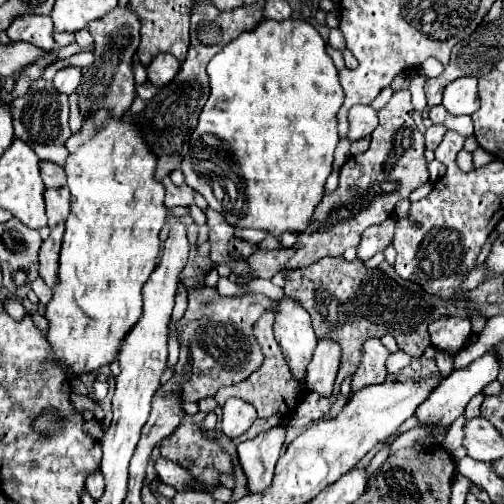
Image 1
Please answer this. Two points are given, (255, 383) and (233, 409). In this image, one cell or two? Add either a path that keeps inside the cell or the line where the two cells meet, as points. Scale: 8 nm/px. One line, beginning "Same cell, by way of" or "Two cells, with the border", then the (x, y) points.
Two cells, with the border (219, 409), (223, 407), (228, 398), (241, 398), (242, 400), (249, 402), (250, 404), (252, 404), (254, 408), (256, 408), (258, 418)

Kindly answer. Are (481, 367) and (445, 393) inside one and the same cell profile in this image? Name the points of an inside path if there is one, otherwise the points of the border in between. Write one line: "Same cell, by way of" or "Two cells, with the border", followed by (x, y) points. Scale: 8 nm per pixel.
Same cell, by way of (464, 384)

